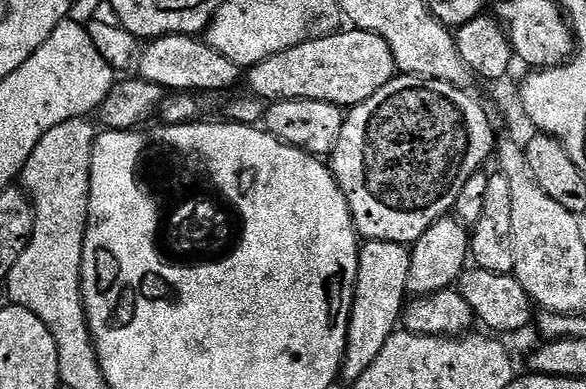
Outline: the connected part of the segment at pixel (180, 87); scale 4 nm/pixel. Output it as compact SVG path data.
M165 34L162 38L149 39L143 46L146 47L143 50L141 47L136 58L137 77L161 86L163 91L216 94L220 90L230 90L240 82L240 67L232 60L220 56L220 52L216 52L216 48L209 46L201 37Z

